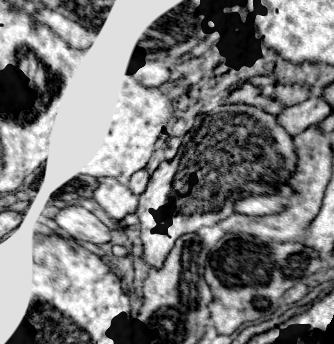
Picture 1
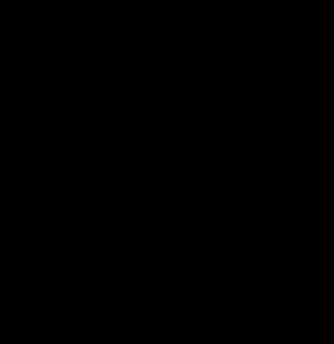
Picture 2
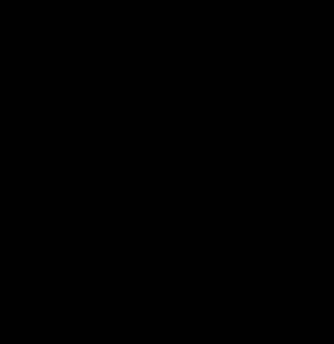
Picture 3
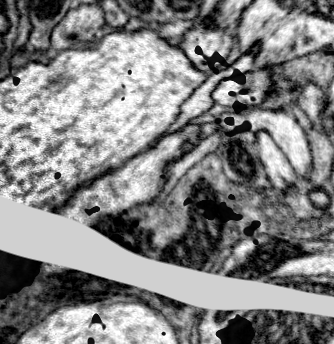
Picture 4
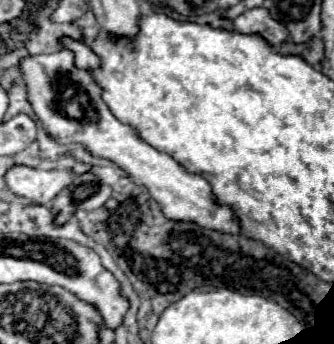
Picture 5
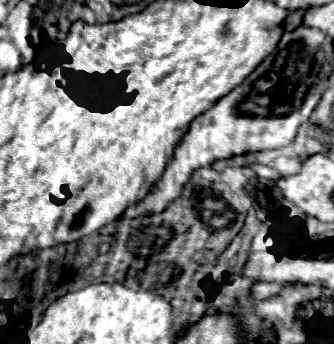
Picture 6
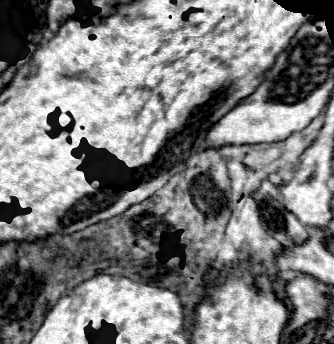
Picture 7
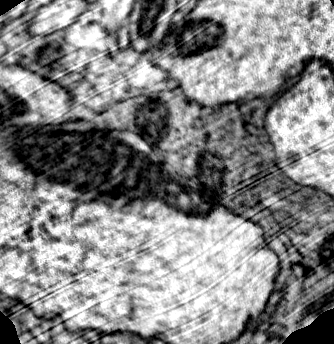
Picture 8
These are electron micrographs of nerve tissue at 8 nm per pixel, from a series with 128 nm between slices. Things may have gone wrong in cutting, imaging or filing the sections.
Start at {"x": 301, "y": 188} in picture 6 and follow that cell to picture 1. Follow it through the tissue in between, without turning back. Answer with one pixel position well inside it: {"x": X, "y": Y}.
{"x": 118, "y": 201}

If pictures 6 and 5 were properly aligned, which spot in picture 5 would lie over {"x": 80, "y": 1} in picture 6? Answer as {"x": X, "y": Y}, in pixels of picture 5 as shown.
{"x": 256, "y": 0}

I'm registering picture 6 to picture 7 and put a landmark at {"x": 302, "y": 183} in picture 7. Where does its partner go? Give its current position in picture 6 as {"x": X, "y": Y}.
{"x": 315, "y": 187}

